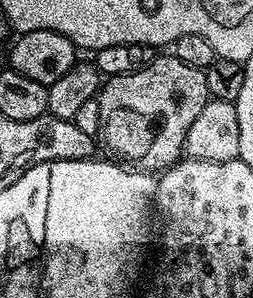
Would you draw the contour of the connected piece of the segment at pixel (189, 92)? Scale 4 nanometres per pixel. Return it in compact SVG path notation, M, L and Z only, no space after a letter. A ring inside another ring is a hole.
M171 54L158 55L157 59L151 62L151 66L135 70L131 74L110 76L102 83L99 93L100 143L102 140L114 152L112 155L126 165L150 174L164 170L182 159L187 130L191 130L191 122L199 118L203 106L209 103L210 99L207 78L202 69L187 66L187 62L179 62L179 58Z

